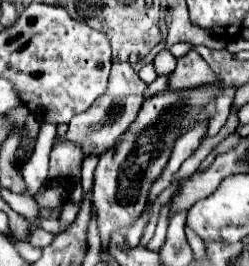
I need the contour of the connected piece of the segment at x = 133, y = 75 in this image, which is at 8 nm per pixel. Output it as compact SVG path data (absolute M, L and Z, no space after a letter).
M115 62L111 68L111 74L109 74L107 90L91 104L91 108L87 112L71 118L69 130L63 136L57 136L55 144L69 140L83 150L83 158L87 158L91 154L101 156L103 152L111 150L115 146L117 138L137 118L137 112L141 110L141 104L143 104L143 90L145 88L147 88L147 84L139 78L139 74L127 62Z

